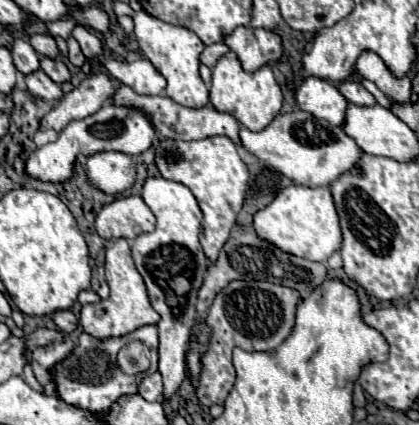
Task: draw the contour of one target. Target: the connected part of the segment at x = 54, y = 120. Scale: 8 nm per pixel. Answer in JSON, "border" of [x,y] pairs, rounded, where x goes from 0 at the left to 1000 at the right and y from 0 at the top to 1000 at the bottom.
{"border":[[[217,172],[208,176],[189,205],[179,205],[169,219],[160,219],[136,252],[126,252],[98,285],[98,304],[122,299],[131,308],[146,308],[165,285],[203,280],[222,271],[232,256],[241,256],[255,238],[270,233],[270,219],[289,205],[289,195],[274,181],[260,181],[251,172]]]}

